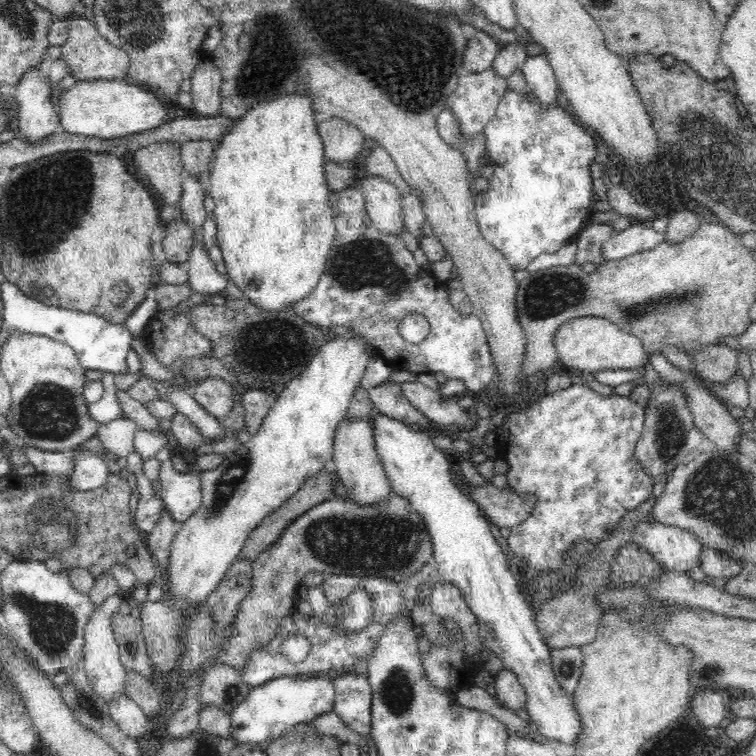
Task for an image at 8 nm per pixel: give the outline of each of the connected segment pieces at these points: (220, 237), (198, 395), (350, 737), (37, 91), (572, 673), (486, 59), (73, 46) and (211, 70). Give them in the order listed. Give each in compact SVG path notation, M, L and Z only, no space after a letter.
M293 93L259 103L250 108L244 116L236 119L236 122L232 124L232 127L225 132L218 142L216 150L213 151L212 168L206 181L209 193L215 202L213 214L217 228L216 244L220 247L221 255L226 265L224 272L227 272L227 278L244 292L246 299L253 302L258 308L269 310L271 313L286 308L290 304L296 304L298 300L312 292L313 287L316 286L322 272L324 272L328 253L334 241L333 237L336 234L335 213L333 212L333 203L330 202L331 190L328 188L324 174L324 165L326 164L324 145L319 131L316 130L319 116L316 115L311 106L312 99L310 97L300 93Z
M204 378L193 388L193 397L204 410L220 422L232 410L237 390L222 378Z
M331 711L314 718L312 723L314 723L314 727L316 727L320 734L338 737L340 742L356 743L360 745L362 754L363 752L368 753L368 755L374 754L373 740L370 738L366 739L364 735L348 728L334 712Z
M36 67L27 70L17 86L10 91L20 108L18 116L13 120L19 138L34 144L50 136L59 126L60 117L56 113L55 102L53 102L53 89L54 87L46 80L40 67Z
M554 648L551 649L550 654L552 670L556 680L564 689L564 692L572 696L581 677L581 668L583 665L581 648Z
M478 30L465 46L462 71L481 73L490 69L500 46L499 41Z
M72 12L68 18L69 38L61 46L62 58L67 62L70 73L77 81L96 79L120 79L128 72L129 56L120 47L114 46L104 39L97 31L94 22L87 20L84 15Z
M209 55L193 70L191 96L200 117L220 117L222 75Z

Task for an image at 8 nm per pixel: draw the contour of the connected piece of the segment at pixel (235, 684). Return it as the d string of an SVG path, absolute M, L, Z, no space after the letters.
M227 663L214 664L203 676L200 686L200 708L216 706L232 714L252 690L240 680L240 670Z

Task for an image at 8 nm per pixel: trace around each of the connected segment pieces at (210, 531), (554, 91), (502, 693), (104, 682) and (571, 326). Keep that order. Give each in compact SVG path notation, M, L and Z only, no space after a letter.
M342 336L320 346L302 374L284 384L259 432L249 436L235 454L226 453L216 470L201 472L201 505L181 524L170 546L170 590L156 602L140 596L136 604L150 648L150 664L158 680L168 678L178 668L180 654L183 656L186 649L186 626L191 614L220 586L250 533L296 494L305 480L332 465L336 426L347 415L352 396L372 359L362 344Z
M544 55L527 56L523 73L532 93L540 103L556 102L559 98L559 86L554 71Z
M503 669L495 674L494 679L495 695L497 701L505 708L516 713L524 708L527 703L527 696L518 677L511 670Z
M118 594L106 598L100 606L94 608L94 612L88 618L88 624L84 628L84 656L82 668L85 669L90 686L94 692L108 705L108 700L120 696L124 690L126 668L120 661L120 651L118 643L114 638L114 631L111 627L111 616L120 608L124 597Z
M580 317L565 322L553 338L559 369L589 375L603 370L634 370L644 367L647 352L642 341L606 318Z

